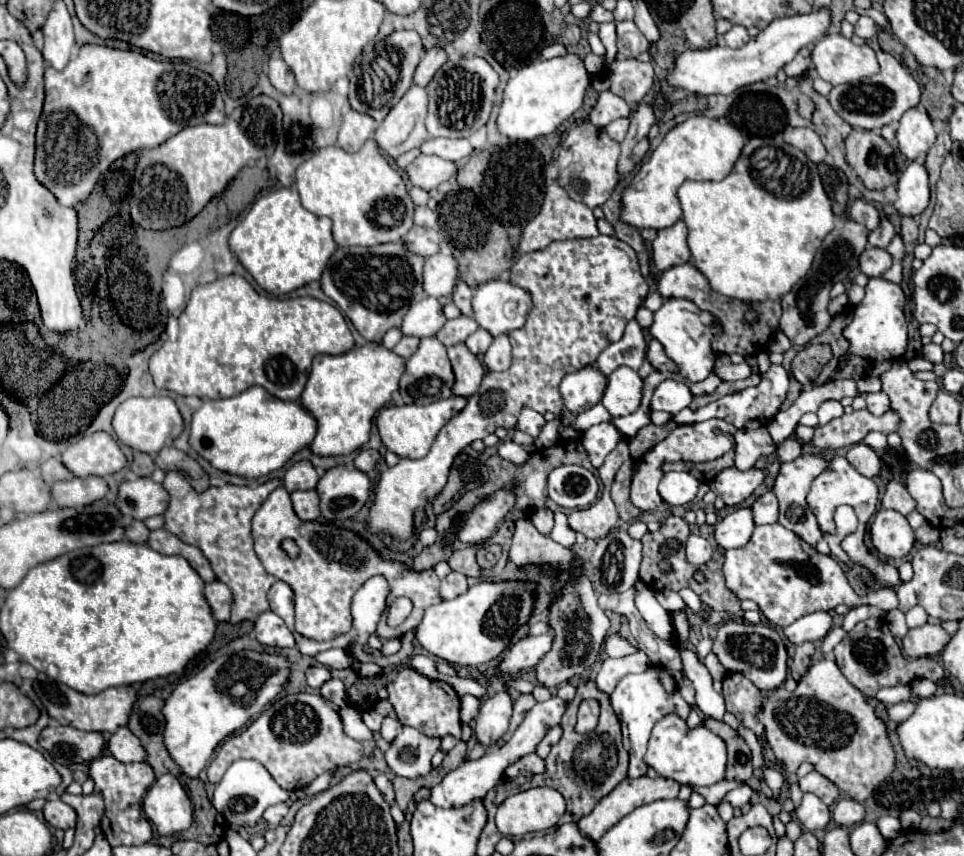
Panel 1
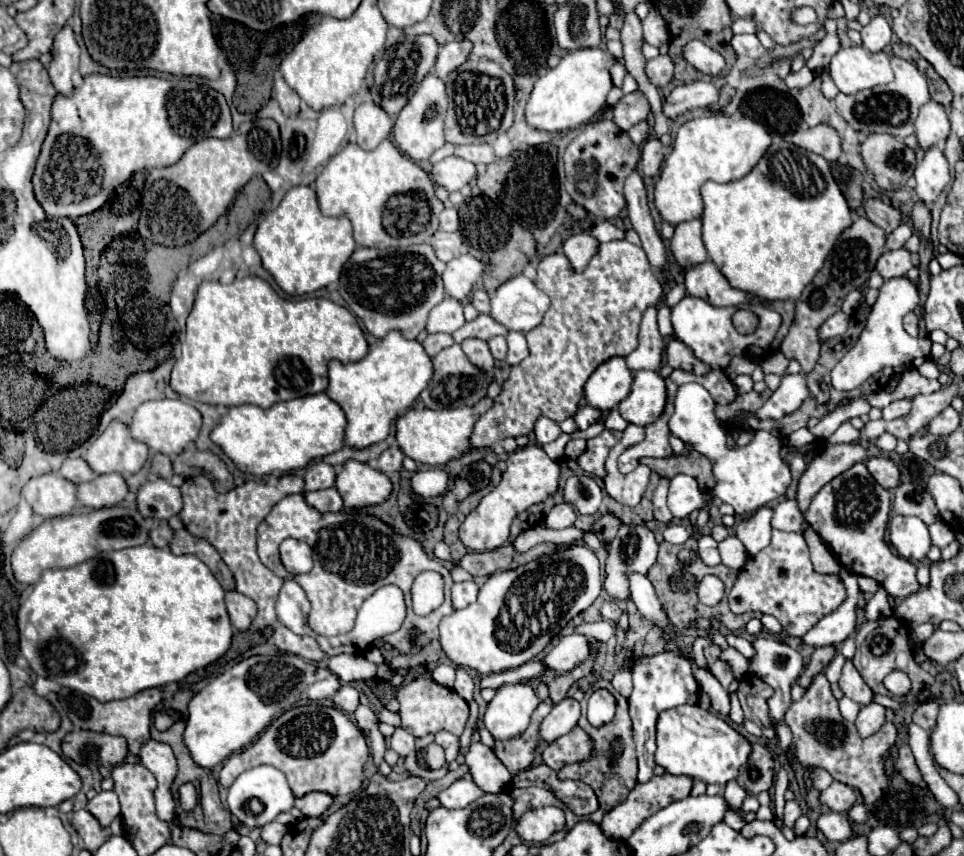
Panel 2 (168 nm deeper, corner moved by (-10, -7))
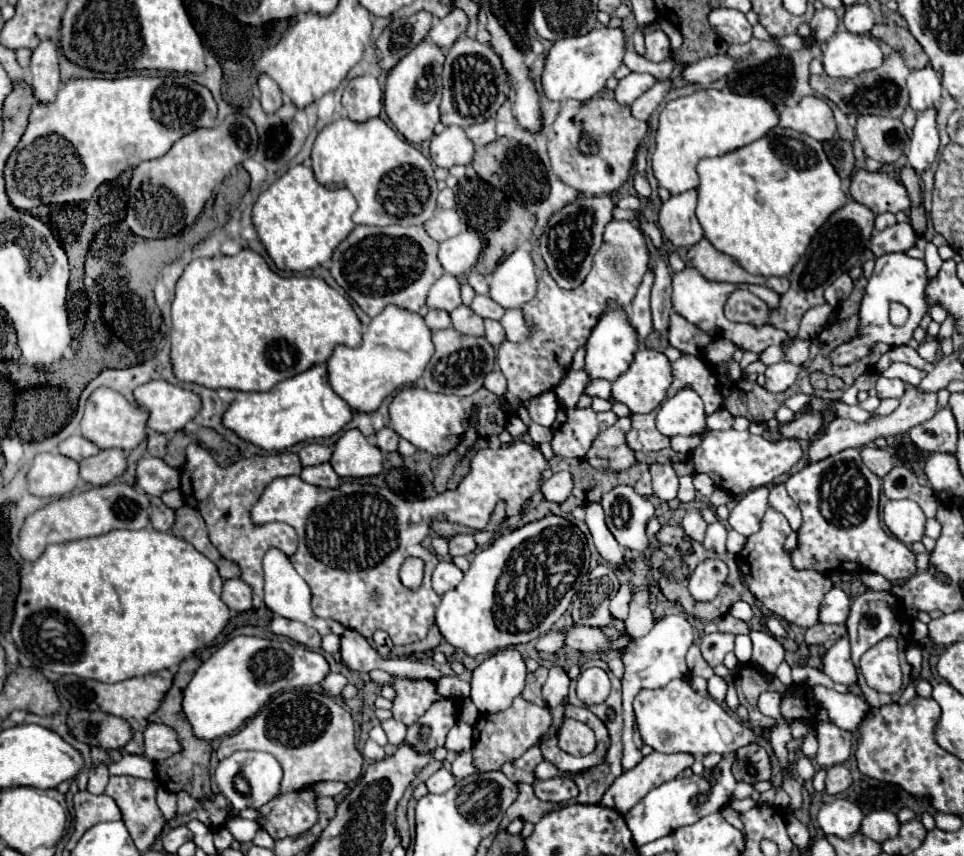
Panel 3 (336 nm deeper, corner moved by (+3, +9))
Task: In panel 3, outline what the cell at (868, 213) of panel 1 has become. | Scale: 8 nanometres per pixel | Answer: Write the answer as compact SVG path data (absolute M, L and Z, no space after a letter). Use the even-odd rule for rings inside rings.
M857 170L855 176L851 178L849 194L859 204L871 208L875 214L883 212L895 214L899 210L909 210L909 196L905 186L881 172Z

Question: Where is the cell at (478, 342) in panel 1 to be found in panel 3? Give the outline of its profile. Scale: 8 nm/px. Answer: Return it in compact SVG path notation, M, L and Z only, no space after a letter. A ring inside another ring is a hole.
M485 320L485 338L493 348L497 348L505 340L503 326L497 320Z

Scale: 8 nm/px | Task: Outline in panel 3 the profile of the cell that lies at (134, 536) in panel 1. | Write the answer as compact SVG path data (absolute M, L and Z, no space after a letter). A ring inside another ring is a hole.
M157 496L151 498L151 526L155 530L167 532L171 528L171 524L173 524L173 516L175 516L175 512L171 508L167 508L161 502L161 498L157 498Z

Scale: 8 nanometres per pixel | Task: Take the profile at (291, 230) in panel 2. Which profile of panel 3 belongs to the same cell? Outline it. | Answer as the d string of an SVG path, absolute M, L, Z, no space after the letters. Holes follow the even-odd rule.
M293 166L275 184L263 190L253 204L253 226L273 264L283 272L303 272L331 260L335 246L355 228L351 214L355 198L347 188L323 188L309 166Z

